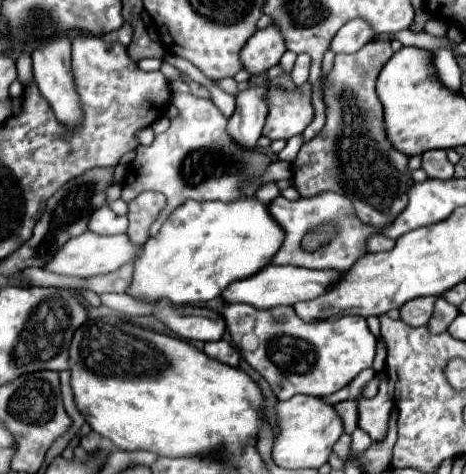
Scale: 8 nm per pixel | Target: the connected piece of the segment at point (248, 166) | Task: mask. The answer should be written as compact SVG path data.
M175 93L171 103L179 109L179 115L171 119L171 127L165 133L155 135L155 141L149 147L137 147L137 157L127 171L121 193L121 199L127 203L141 191L157 191L165 195L165 209L161 209L159 217L151 225L151 235L155 235L169 213L187 199L227 203L241 199L241 185L259 181L273 163L269 155L239 145L227 133L229 119L209 99L199 99L191 93Z

